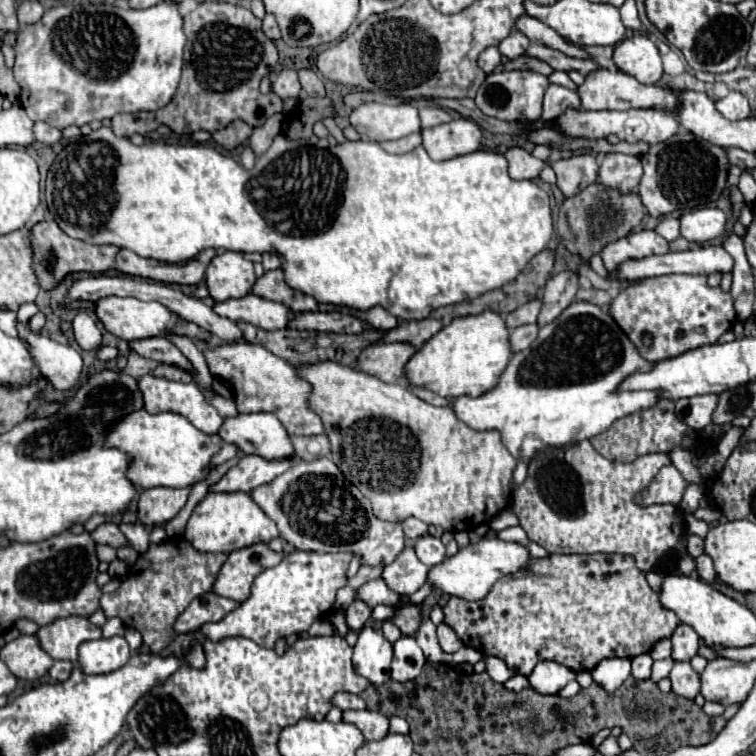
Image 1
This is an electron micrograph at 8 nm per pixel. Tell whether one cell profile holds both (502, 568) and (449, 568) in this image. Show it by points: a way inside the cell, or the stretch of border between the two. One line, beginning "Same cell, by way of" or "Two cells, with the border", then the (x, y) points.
Same cell, by way of (501, 564)

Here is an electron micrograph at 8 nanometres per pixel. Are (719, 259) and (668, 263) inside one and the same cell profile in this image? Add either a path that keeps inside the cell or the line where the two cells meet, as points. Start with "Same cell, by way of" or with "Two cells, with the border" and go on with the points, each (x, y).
Same cell, by way of (694, 267)

